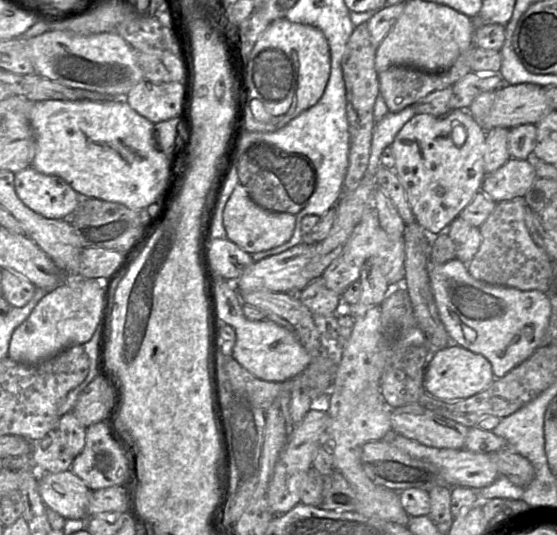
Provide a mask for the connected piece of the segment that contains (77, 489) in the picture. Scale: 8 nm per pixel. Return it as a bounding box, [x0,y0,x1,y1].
[38,470,92,519]

